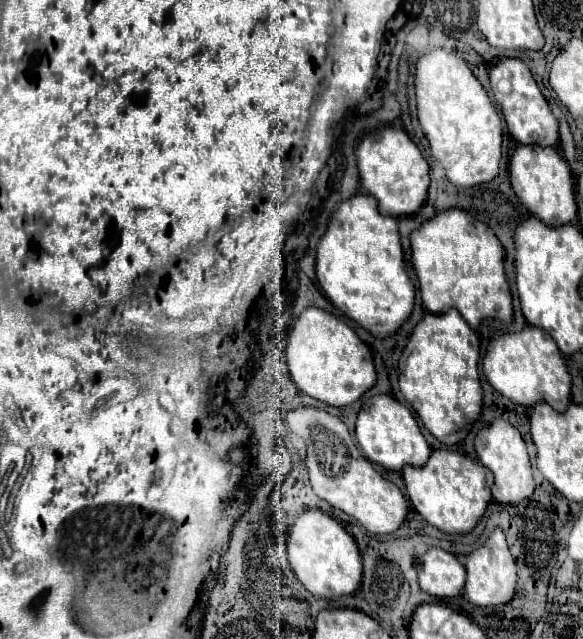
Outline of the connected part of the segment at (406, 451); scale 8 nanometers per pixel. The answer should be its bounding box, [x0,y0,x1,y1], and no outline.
[356,393,432,471]

